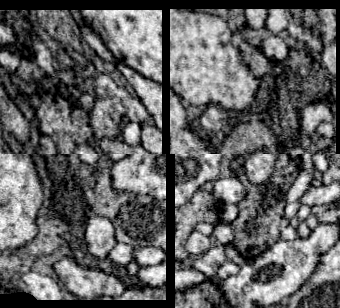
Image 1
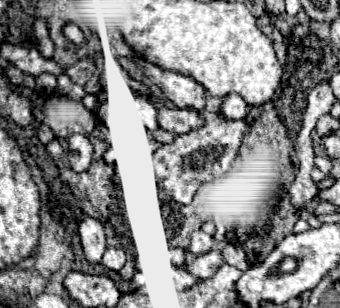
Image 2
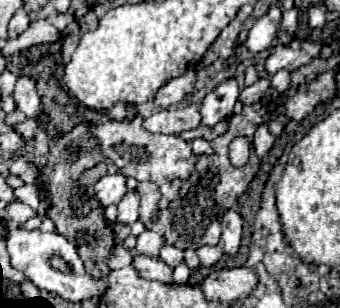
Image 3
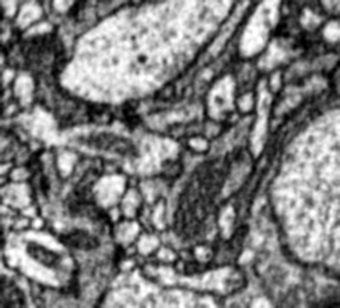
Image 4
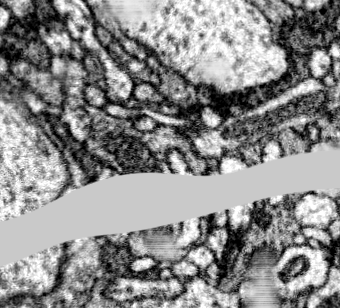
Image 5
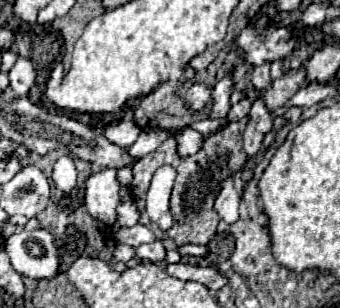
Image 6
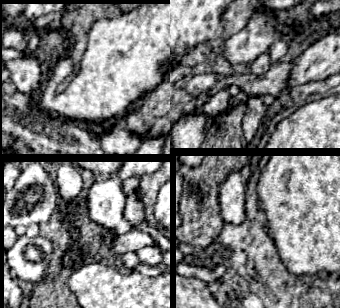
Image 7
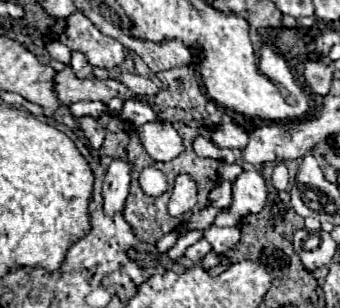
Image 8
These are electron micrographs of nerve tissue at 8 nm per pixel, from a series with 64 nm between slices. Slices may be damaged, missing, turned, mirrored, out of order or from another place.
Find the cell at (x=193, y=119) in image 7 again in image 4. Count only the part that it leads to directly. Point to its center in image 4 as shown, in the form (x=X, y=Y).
(x=199, y=145)

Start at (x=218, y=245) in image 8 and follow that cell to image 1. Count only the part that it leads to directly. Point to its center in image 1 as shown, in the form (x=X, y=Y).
(x=198, y=244)

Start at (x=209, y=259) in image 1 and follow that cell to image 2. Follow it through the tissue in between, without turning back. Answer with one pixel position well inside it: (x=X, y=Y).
(x=205, y=266)

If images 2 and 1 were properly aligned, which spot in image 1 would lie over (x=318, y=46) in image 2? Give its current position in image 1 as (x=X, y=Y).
(x=306, y=58)

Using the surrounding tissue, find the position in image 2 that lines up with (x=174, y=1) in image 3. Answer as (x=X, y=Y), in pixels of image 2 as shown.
(x=173, y=0)

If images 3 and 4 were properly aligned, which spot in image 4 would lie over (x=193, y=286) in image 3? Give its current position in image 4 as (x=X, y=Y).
(x=191, y=286)

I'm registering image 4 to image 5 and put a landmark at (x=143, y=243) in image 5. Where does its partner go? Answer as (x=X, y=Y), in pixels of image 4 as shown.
(x=201, y=227)

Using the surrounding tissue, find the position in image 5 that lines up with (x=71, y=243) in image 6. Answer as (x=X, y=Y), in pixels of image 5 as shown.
(x=266, y=260)

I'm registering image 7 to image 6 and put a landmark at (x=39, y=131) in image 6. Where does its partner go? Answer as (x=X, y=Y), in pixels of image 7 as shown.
(x=40, y=129)

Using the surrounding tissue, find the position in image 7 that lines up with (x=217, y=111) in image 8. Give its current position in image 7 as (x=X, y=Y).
(x=124, y=120)

